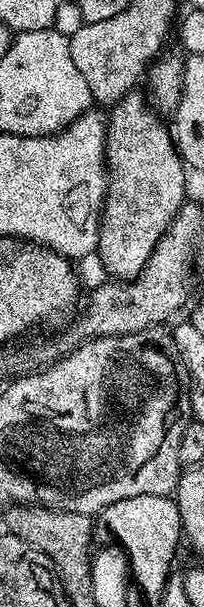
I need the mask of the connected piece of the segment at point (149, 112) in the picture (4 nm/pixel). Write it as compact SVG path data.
M144 92L125 93L108 110L105 127L105 207L101 210L101 226L97 236L96 256L101 256L105 269L113 279L138 277L153 254L153 248L173 222L173 216L186 204L186 166L177 154L170 126L165 125L162 114L151 104Z

